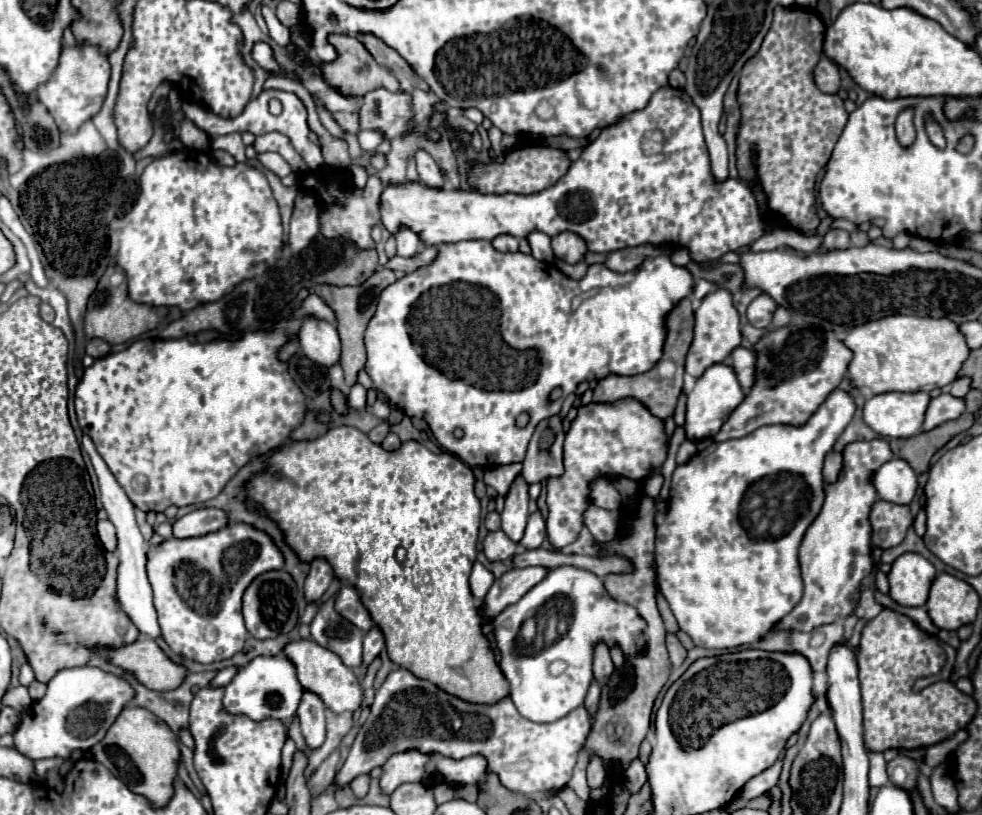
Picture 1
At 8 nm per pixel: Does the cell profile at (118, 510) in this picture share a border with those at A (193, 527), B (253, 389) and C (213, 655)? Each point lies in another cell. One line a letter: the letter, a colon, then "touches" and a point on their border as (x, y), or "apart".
A: apart
B: touches (109, 470)
C: touches (152, 592)

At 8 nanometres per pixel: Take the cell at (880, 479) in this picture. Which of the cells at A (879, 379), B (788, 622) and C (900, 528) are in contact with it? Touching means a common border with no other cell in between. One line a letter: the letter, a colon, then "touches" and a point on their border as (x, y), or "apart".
A: apart
B: touches (883, 463)
C: touches (890, 502)

